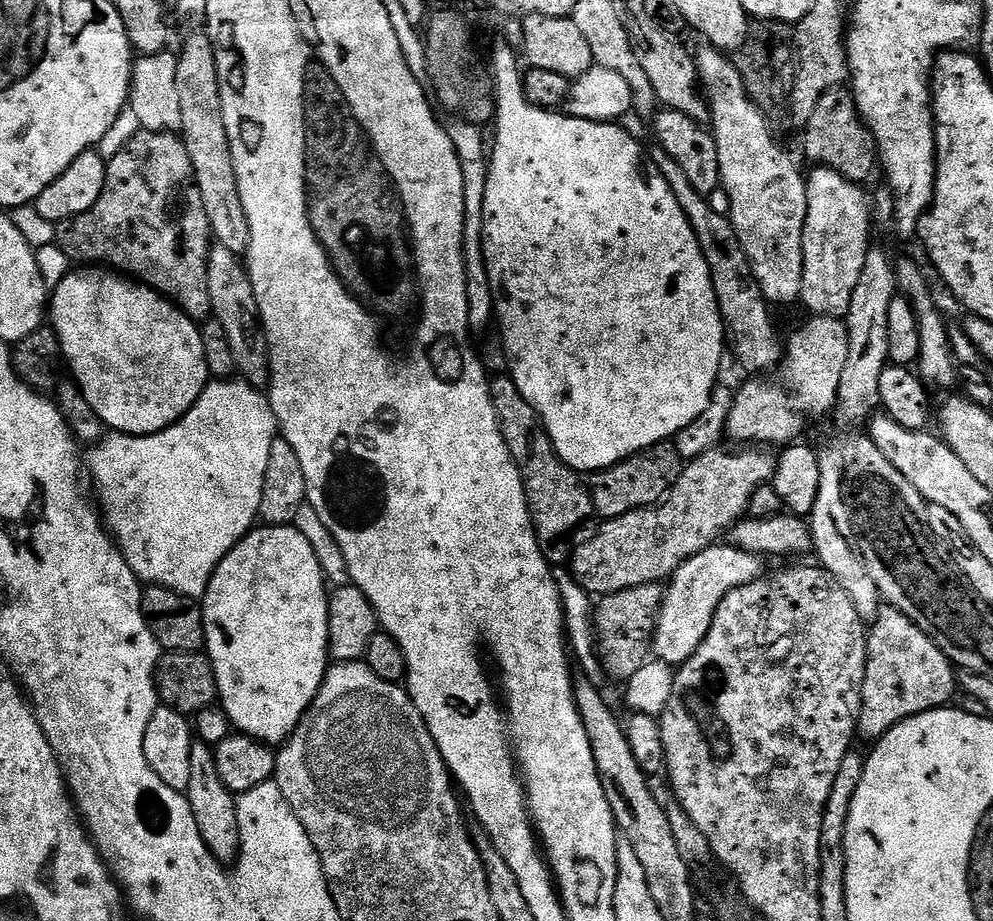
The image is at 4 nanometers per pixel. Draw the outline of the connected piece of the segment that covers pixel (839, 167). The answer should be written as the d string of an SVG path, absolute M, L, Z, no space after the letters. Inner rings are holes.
M837 86L824 94L814 106L814 114L810 114L810 124L803 125L804 152L813 161L813 165L821 168L832 168L848 180L865 182L878 168L876 139L865 124L856 98L847 87ZM849 132L848 140L844 135Z

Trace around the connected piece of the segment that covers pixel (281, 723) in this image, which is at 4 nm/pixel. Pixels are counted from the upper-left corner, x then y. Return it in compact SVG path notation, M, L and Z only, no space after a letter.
M256 526L222 558L222 562L214 570L210 578L210 586L202 597L204 609L204 643L206 655L212 664L213 674L216 675L216 684L219 707L230 718L233 729L237 733L251 736L253 741L269 746L280 746L288 740L300 725L300 719L307 714L309 706L319 694L324 684L324 676L330 667L330 653L328 650L328 598L330 592L326 587L324 571L318 566L318 558L314 558L314 549L310 542L302 538L302 534L294 526Z

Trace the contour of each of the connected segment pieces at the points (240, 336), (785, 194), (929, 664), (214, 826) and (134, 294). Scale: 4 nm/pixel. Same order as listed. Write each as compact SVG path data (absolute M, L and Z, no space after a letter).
M217 243L208 255L208 285L212 299L212 316L222 322L226 338L230 338L230 354L234 354L236 372L252 387L267 389L270 384L268 332L264 329L258 298L248 277L245 261L237 253L226 250L226 246Z
M704 46L705 48L695 49L694 55L696 58L696 74L698 77L699 87L702 89L702 95L708 105L710 113L710 131L712 137L716 140L718 146L718 166L720 167L720 182L722 192L728 195L728 208L730 219L734 230L738 234L738 238L742 242L742 246L746 250L746 258L750 262L750 266L754 270L756 280L760 284L760 288L764 291L765 300L776 304L792 304L800 300L800 291L802 290L802 274L804 273L804 223L806 222L806 210L808 209L808 186L806 183L805 173L799 172L796 169L796 164L776 145L776 140L772 137L772 128L768 125L768 120L765 113L762 111L759 104L753 102L748 96L746 86L742 82L742 74L737 70L735 63L719 48Z
M881 607L867 638L866 678L862 686L860 721L856 727L861 741L880 741L898 722L923 712L943 709L948 696L958 692L958 672L943 647L896 608Z
M203 742L193 743L190 750L190 786L186 795L190 810L194 810L194 822L198 822L198 834L202 834L202 842L206 842L206 846L216 855L217 860L235 861L242 851L236 809L237 797L218 774L215 751Z
M96 266L91 270L80 270L84 272L69 271L68 275L62 278L62 282L51 293L50 296L50 324L56 330L56 337L60 339L60 350L66 364L72 367L71 379L83 392L90 406L97 412L105 429L112 432L123 432L125 436L149 436L155 432L161 432L177 424L190 409L198 402L198 398L203 394L205 388L210 383L210 373L206 354L204 353L204 337L197 321L191 320L180 308L176 307L167 296L160 295L154 288L137 282L127 275L115 270L105 270Z

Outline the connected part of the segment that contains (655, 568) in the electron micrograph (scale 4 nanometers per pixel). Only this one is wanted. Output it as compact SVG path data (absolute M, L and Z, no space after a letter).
M713 446L689 459L680 472L678 482L666 499L651 508L639 508L616 516L613 520L601 519L600 525L585 540L576 544L572 552L570 571L573 578L596 598L603 598L647 584L660 584L667 581L682 566L685 560L694 558L702 550L713 547L723 534L731 533L739 520L745 519L754 494L764 484L771 484L776 473L777 453L768 446L740 446L737 452L725 446Z

